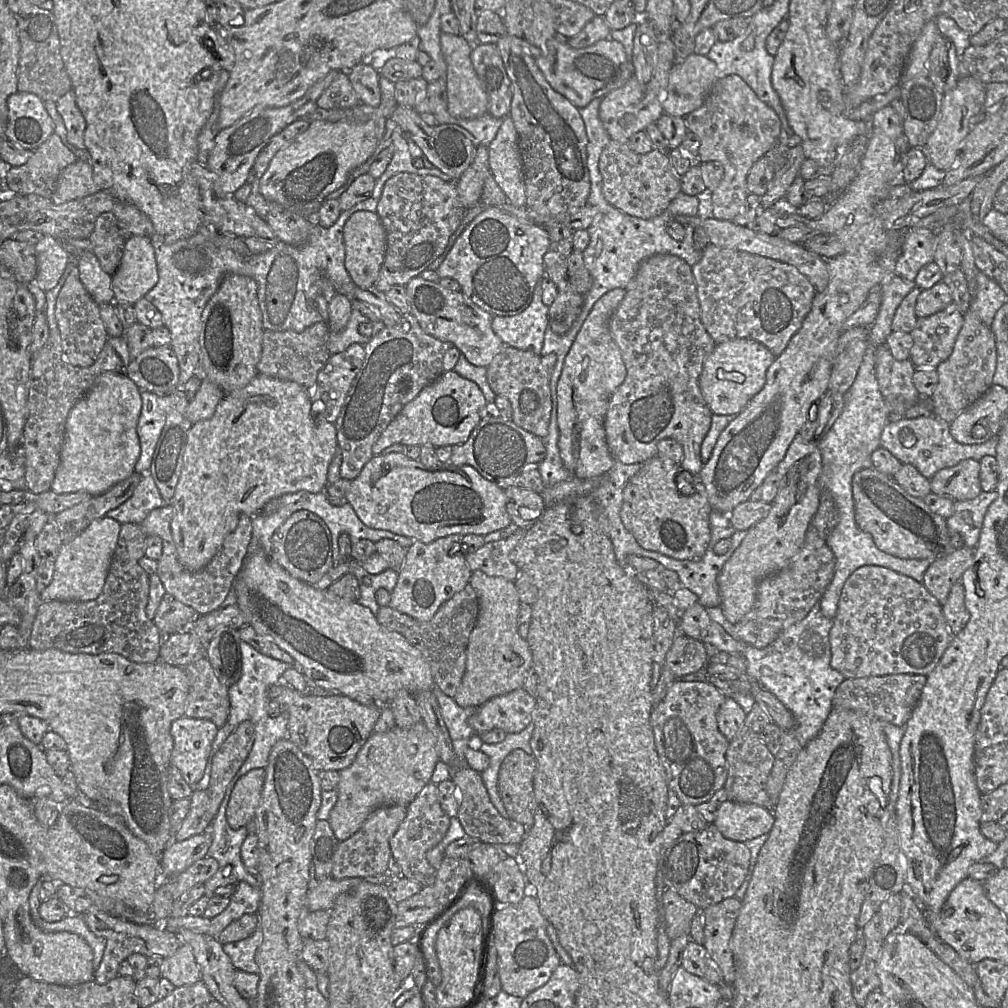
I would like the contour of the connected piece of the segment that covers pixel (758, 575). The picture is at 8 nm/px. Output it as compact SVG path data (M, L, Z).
M797 434L775 471L779 476L779 485L769 513L747 530L741 544L717 577L721 609L732 624L740 621L753 608L759 582L788 566L798 554L819 506L822 457L817 442L808 442Z

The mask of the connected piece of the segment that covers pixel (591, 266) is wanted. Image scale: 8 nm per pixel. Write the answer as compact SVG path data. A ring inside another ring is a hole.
M602 97L595 98L586 106L578 108L579 114L584 122L585 131L588 139L587 143L587 167L590 176L590 192L587 198L587 205L594 206L599 210L598 216L593 223L587 228L590 241L588 246L582 251L583 259L587 270L589 271L593 284L591 289L584 295L584 304L581 313L576 318L571 328L564 334L556 334L548 325L545 335L544 344L541 350L542 355L555 353L557 362L550 379L552 411L548 434L541 438L546 449L545 458L538 465L544 485L553 486L554 484L575 477L569 472L561 459L558 447L559 429L557 421L557 384L561 376L565 358L579 332L584 321L590 314L597 300L608 291L615 288L626 288L635 276L643 260L655 254L671 254L682 258L687 264L693 267L698 263L703 251L697 249L694 244L694 227L685 226L685 237L682 241L674 240L667 232L668 224L676 216L696 216L706 206L705 196L691 196L680 191L671 201L667 209L660 215L651 219L642 219L628 215L621 210L612 206L602 193L602 176L599 170L599 159L602 150L610 142L610 137L606 130L606 125L599 118L599 106Z

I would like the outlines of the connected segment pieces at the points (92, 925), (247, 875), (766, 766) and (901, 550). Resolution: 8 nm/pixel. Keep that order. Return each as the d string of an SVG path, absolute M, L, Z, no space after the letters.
M102 911L85 912L82 917L92 932L106 940L103 958L94 972L94 981L100 985L119 976L118 970L121 962L133 953L140 953L146 957L159 955L166 958L172 956L182 944L178 934L166 930L162 925L139 924Z
M231 783L227 786L225 796L212 821L210 827L212 843L207 856L216 859L221 867L230 865L234 874L236 874L238 882L245 881L251 886L259 888L261 892L259 876L250 873L241 859L241 846L249 834L247 828L244 826L239 829L232 829L226 819L227 805L235 784Z
M755 703L747 714L740 732L730 742L726 754L728 774L724 786L727 791L728 800L738 803L756 804L768 810L774 808L774 804L767 793L767 782L775 762L775 756L761 740L763 729L771 722L772 720L767 712Z
M873 467L861 469L853 476L852 495L855 505L855 521L861 530L871 534L878 549L903 559L928 561L952 551L946 519L934 513L921 498L910 495L892 477Z

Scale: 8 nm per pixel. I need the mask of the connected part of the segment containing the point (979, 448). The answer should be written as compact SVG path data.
M921 416L889 422L880 437L881 447L888 450L901 463L913 465L927 479L931 479L939 470L955 466L964 459L980 461L986 455L996 457L997 443L997 436L993 436L982 444L958 443L950 433L949 423L936 416Z

